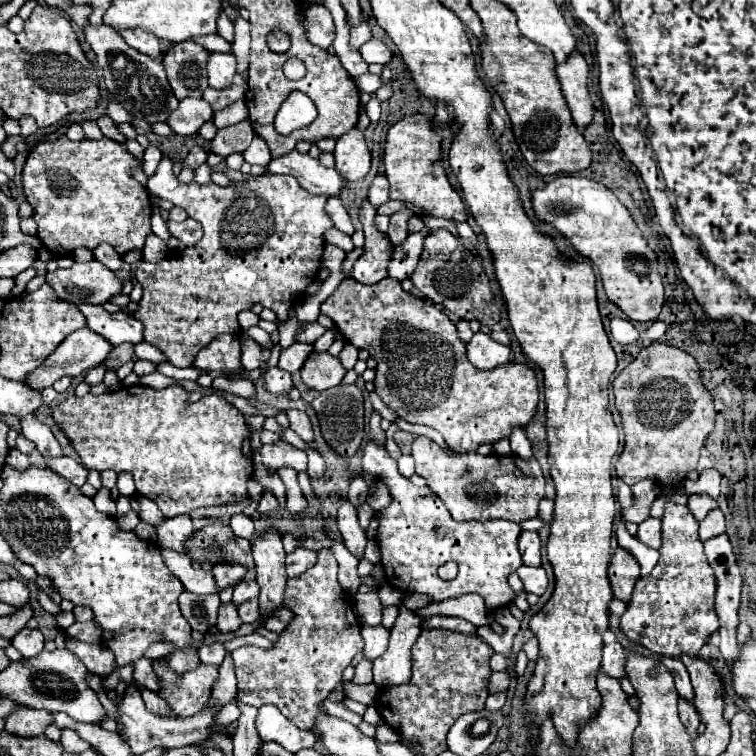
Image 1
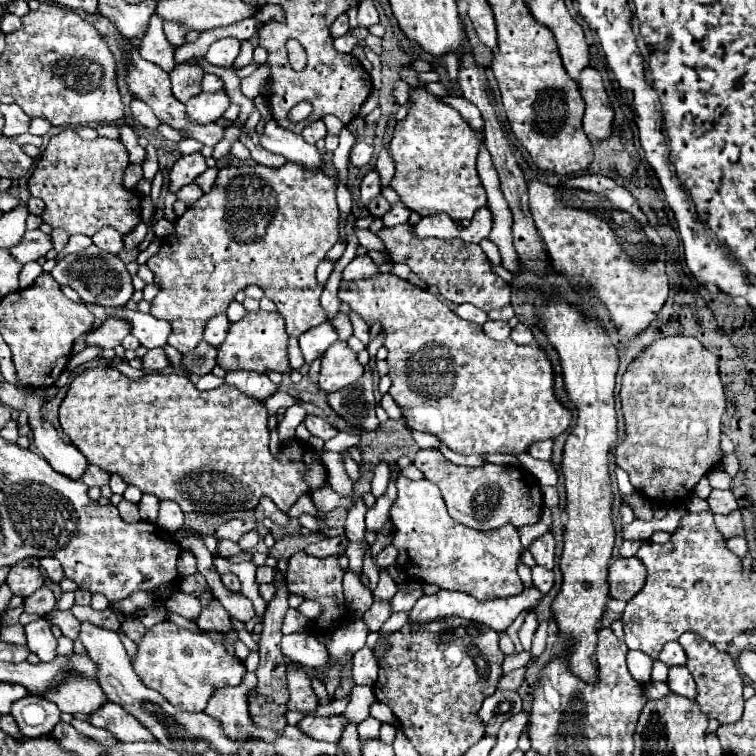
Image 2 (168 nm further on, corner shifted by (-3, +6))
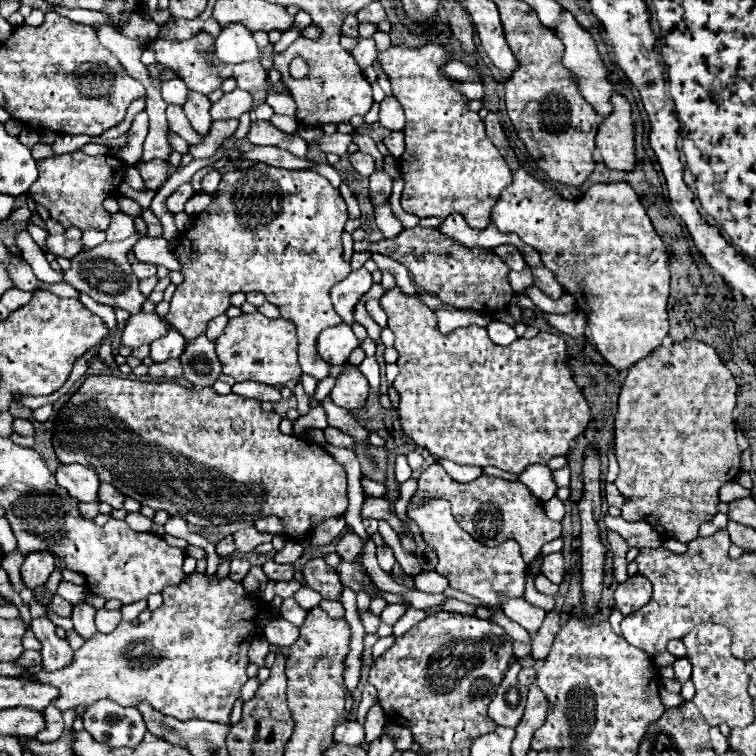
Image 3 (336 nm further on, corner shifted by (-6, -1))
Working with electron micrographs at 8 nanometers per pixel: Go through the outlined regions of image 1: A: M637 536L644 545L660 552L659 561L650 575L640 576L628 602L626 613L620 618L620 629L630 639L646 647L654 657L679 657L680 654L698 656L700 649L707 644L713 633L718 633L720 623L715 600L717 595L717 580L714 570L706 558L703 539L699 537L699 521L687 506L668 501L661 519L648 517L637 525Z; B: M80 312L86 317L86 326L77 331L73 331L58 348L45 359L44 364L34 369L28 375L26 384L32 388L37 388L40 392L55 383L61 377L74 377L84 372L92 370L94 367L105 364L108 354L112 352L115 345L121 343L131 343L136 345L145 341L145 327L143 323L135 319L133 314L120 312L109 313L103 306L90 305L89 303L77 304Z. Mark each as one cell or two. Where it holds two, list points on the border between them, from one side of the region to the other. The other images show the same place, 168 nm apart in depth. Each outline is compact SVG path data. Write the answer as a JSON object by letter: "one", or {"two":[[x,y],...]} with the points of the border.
{"A":{"two":[[661,519],[661,544],[659,549]]},"B":{"two":[[86,326],[101,334],[112,346]]}}

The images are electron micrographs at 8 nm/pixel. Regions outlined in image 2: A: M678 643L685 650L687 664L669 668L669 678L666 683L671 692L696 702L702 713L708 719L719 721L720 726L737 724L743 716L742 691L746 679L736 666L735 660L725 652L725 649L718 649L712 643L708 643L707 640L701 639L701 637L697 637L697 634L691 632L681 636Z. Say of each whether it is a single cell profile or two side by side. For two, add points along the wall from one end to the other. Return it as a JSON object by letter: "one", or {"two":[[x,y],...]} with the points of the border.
{"A":{"two":[[686,666],[696,685],[696,701]]}}

